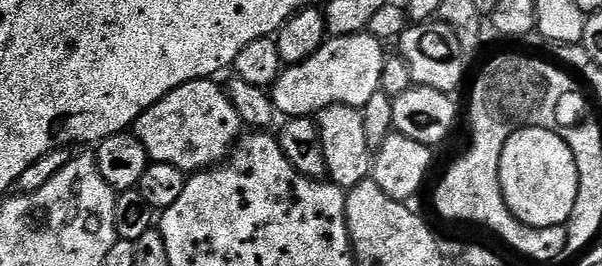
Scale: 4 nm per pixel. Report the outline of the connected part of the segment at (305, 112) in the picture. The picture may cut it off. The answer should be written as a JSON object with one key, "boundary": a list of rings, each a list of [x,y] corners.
{"boundary":[[[368,33],[326,38],[325,44],[311,53],[311,57],[282,70],[271,88],[274,108],[291,119],[316,116],[332,103],[362,109],[381,89],[383,65],[387,58],[387,51],[381,47],[384,47],[382,40]]]}

